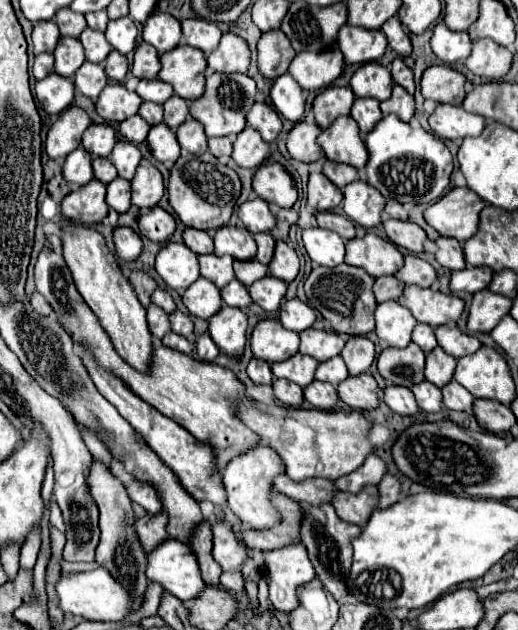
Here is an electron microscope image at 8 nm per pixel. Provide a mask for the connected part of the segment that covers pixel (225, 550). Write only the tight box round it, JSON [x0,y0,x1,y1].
[213,520,247,570]

